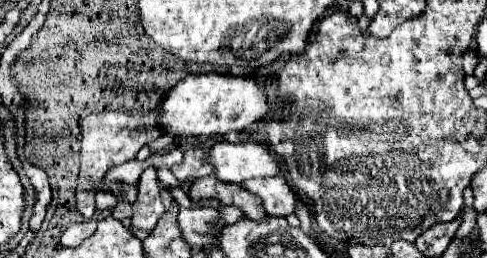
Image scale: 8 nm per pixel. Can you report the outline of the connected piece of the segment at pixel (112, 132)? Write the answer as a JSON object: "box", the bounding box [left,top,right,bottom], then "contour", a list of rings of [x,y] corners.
{"box":[81,108,163,183],"contour":[[[157,108],[149,115],[127,115],[121,111],[104,110],[98,114],[90,114],[81,123],[81,181],[83,183],[97,183],[103,179],[103,175],[125,161],[131,161],[137,157],[139,149],[145,143],[155,141],[163,135],[161,127],[155,121]]]}

